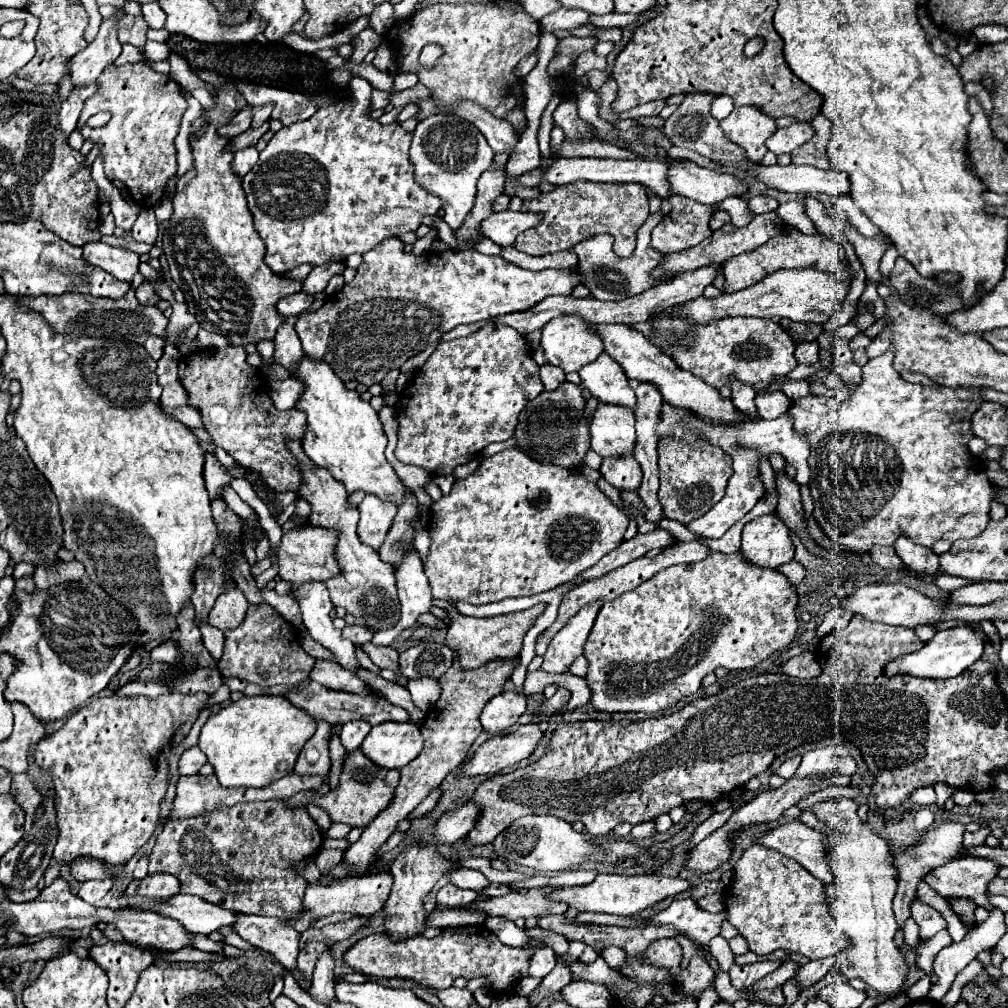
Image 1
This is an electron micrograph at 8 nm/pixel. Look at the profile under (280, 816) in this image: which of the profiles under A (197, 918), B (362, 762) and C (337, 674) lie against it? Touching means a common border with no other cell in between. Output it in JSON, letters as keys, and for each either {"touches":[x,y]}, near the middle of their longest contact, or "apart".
{"A":{"touches":[211,902]},"B":{"touches":[295,805]},"C":"apart"}

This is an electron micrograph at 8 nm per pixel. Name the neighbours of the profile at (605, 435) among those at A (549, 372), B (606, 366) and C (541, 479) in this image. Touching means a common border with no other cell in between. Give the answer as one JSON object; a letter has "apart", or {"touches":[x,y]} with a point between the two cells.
{"A":"apart","B":{"touches":[616,404]},"C":"apart"}

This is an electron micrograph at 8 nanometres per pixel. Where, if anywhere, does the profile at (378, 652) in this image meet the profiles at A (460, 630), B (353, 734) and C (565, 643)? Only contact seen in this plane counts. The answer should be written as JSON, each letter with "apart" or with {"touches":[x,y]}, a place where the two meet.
{"A":"apart","B":"apart","C":"apart"}

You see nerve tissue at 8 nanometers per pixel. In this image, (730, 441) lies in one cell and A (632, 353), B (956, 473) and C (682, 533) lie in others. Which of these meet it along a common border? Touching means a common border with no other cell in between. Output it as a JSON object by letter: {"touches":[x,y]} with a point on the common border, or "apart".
{"A":{"touches":[700,417]},"B":{"touches":[807,441]},"C":{"touches":[692,531]}}

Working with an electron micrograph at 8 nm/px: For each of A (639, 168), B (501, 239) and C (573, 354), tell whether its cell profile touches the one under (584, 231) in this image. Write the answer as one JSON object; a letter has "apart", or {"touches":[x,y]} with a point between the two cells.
{"A":{"touches":[602,182]},"B":{"touches":[530,227]},"C":"apart"}

